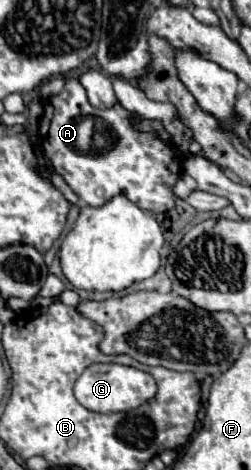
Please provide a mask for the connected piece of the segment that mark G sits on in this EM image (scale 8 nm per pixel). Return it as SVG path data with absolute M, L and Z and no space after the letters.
M91 364L75 382L75 398L79 400L79 404L83 404L87 410L101 414L135 410L141 404L153 402L155 396L157 396L157 382L153 376L137 368L119 364Z

